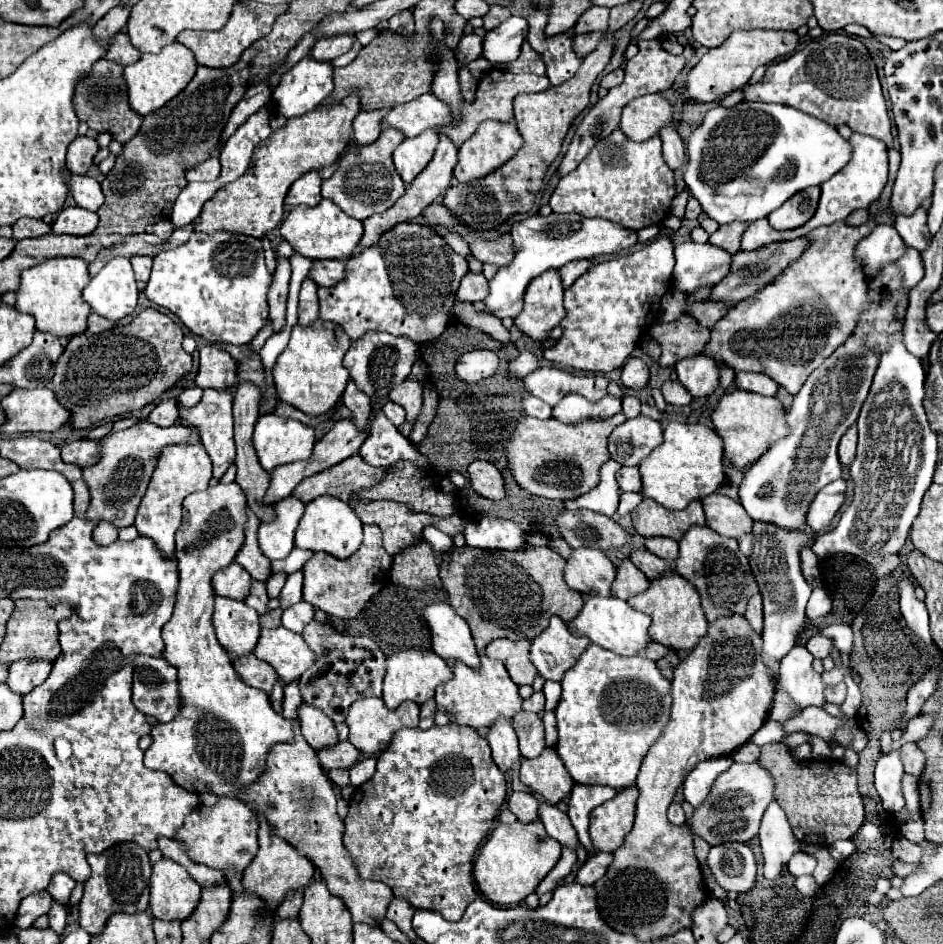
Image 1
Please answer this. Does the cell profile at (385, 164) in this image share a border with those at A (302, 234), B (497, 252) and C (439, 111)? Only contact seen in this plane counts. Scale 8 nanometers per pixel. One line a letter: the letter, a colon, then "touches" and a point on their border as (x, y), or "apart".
A: touches (342, 209)
B: apart
C: touches (396, 128)

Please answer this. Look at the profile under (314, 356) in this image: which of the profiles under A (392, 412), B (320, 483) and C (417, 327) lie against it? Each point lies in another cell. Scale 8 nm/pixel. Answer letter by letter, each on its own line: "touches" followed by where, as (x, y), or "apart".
A: apart
B: apart
C: touches (338, 326)

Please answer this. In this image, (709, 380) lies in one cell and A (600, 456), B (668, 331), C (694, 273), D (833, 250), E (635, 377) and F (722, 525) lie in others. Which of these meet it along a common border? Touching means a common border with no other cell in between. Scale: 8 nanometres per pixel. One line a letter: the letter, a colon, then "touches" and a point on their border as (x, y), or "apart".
A: apart
B: touches (686, 358)
C: apart
D: touches (712, 358)
E: apart
F: apart

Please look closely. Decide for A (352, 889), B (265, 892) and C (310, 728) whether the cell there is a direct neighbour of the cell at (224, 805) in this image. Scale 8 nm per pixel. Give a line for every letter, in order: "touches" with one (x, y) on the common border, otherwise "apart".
A: touches (249, 805)
B: touches (255, 854)
C: apart

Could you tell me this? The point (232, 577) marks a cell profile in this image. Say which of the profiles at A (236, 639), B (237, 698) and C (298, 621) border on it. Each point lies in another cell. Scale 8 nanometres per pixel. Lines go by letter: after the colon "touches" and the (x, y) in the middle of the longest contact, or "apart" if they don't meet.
A: touches (229, 597)
B: touches (214, 575)
C: apart

